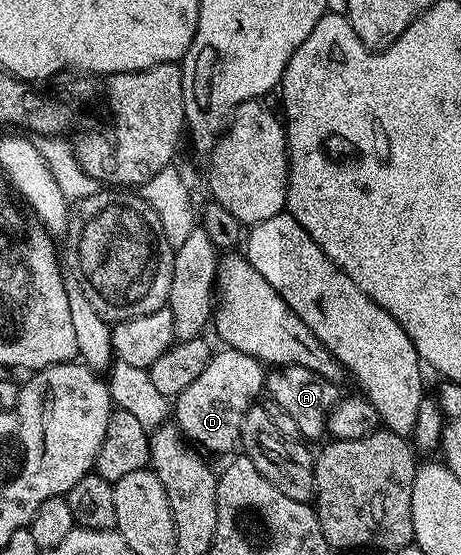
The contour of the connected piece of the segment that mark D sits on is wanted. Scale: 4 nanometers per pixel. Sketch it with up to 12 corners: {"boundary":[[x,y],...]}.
{"boundary":[[247,353],[210,354],[175,396],[194,448],[236,452],[267,371]]}

